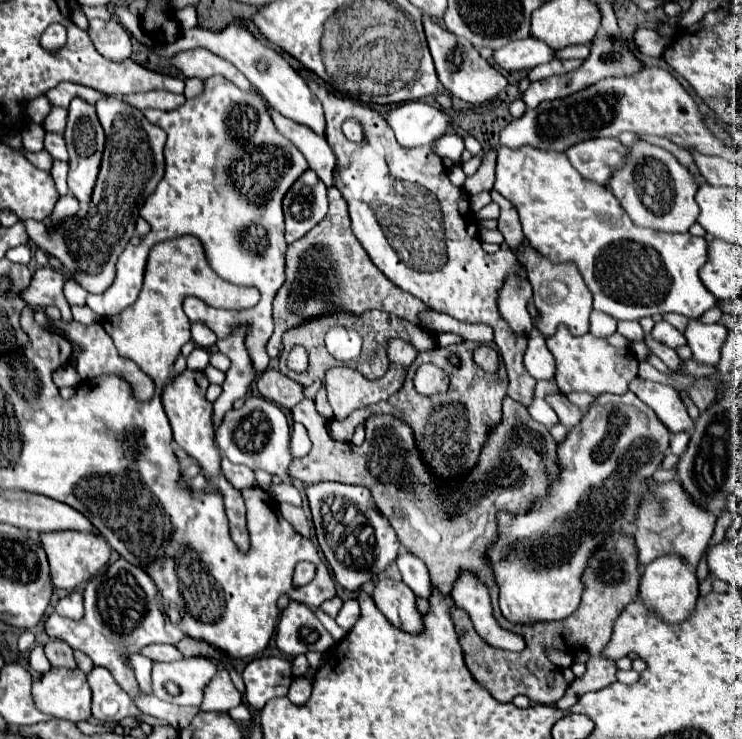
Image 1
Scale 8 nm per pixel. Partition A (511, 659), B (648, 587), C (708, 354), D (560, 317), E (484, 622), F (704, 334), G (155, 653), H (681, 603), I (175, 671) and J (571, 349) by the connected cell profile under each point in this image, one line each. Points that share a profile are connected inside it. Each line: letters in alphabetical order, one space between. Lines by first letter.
A
B H
C F
D
E
G
I
J

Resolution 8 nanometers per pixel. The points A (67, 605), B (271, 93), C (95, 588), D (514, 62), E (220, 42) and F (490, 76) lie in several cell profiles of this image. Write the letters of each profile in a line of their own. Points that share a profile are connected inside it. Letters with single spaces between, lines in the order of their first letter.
A
B E
C
D
F

